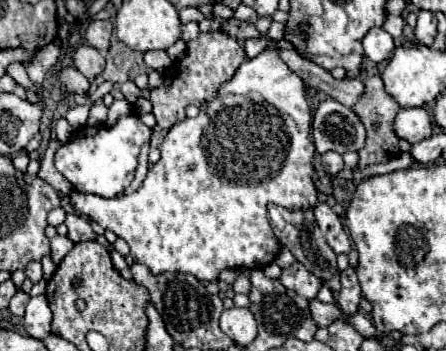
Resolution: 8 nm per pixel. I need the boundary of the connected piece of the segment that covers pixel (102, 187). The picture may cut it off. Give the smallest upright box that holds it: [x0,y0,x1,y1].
[55,114,151,198]

